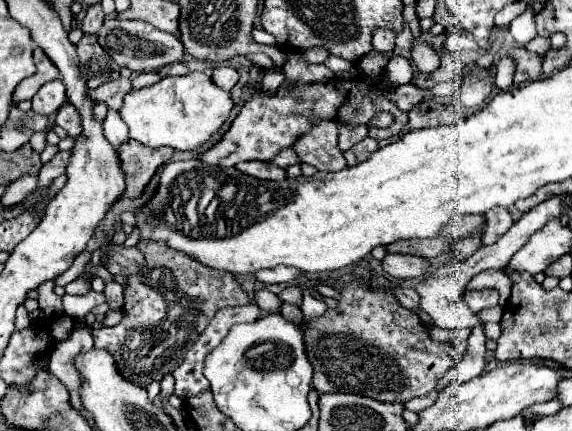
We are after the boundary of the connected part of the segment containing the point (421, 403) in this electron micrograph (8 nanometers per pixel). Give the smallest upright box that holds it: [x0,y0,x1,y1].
[406,393,436,413]

